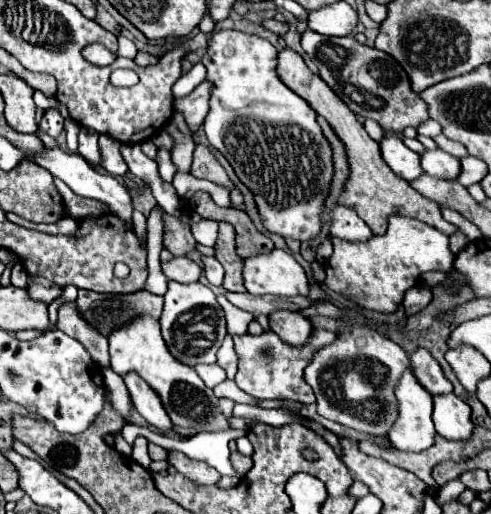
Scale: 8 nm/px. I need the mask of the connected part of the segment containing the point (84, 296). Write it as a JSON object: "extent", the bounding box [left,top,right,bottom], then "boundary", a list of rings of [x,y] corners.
{"extent":[76,289,164,335],"boundary":[[[80,289],[76,305],[80,315],[92,327],[96,327],[104,335],[110,335],[114,329],[118,329],[136,315],[146,313],[158,319],[164,299],[142,291],[130,295],[100,295],[94,291]]]}

